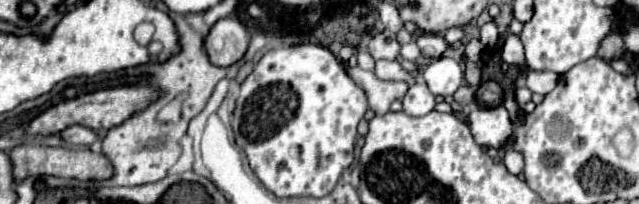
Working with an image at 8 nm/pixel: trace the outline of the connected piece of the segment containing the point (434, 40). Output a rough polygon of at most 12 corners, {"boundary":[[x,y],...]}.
{"boundary":[[420,34],[426,58],[440,58],[448,44],[438,34]]}

